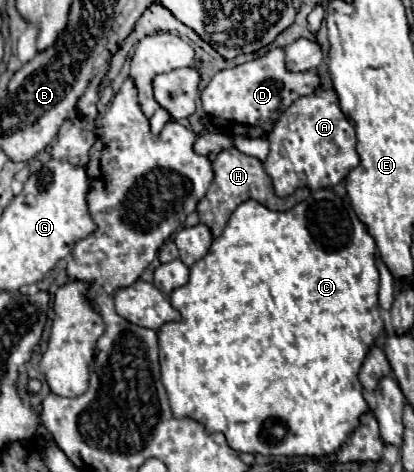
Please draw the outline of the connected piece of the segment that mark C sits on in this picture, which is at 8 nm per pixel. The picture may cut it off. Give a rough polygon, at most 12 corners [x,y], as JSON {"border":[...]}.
{"border":[[322,188],[242,202],[158,330],[176,418],[328,456],[384,336]]}

